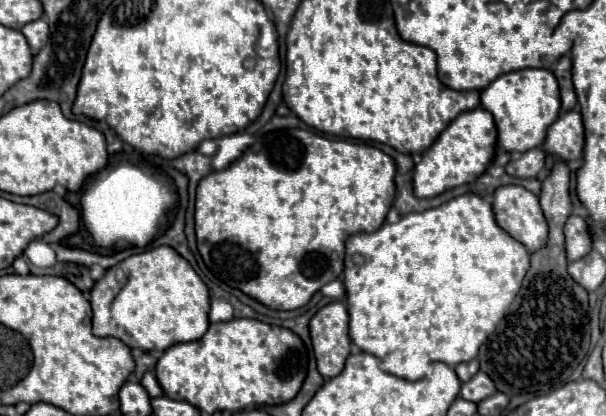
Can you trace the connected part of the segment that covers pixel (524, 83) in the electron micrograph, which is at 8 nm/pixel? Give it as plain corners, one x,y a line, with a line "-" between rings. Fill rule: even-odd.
525,68
507,72
481,92
481,106
493,114
493,120
497,124
497,146
509,154
521,154
541,146
549,124
559,116
559,86
549,70

